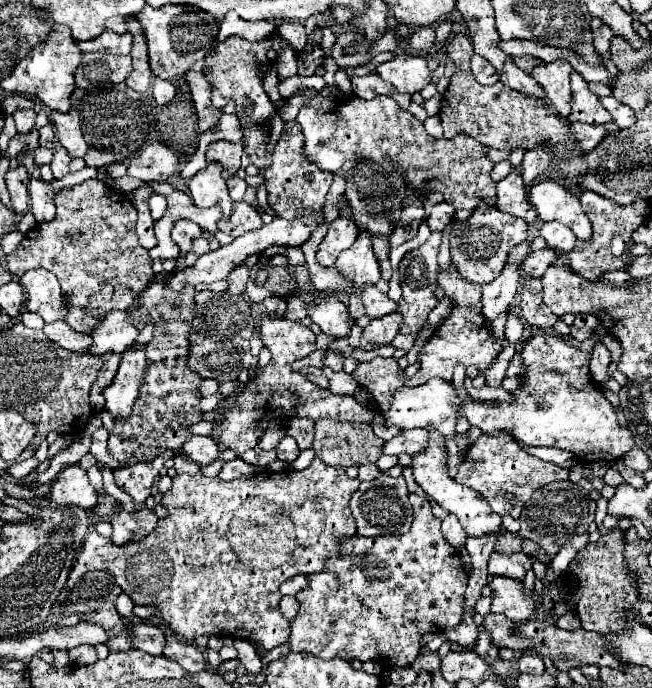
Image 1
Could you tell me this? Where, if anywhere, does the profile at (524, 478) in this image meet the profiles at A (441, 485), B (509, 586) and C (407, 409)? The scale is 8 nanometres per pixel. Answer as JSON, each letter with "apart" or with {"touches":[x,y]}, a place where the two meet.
{"A":{"touches":[480,495]},"B":"apart","C":{"touches":[505,434]}}

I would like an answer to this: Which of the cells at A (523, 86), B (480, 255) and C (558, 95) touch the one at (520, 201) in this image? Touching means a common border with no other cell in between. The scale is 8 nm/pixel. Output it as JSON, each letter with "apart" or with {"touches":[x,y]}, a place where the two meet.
{"A":"apart","B":{"touches":[511,215]},"C":"apart"}

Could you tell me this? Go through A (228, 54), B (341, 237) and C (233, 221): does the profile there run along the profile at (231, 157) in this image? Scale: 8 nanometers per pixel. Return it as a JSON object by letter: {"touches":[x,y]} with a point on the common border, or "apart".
{"A":{"touches":[243,152]},"B":"apart","C":"apart"}

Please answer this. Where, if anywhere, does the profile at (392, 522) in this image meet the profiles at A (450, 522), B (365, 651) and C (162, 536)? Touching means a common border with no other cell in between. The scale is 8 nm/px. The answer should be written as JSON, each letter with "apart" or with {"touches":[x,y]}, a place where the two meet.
{"A":"apart","B":{"touches":[394,535]},"C":{"touches":[351,509]}}

